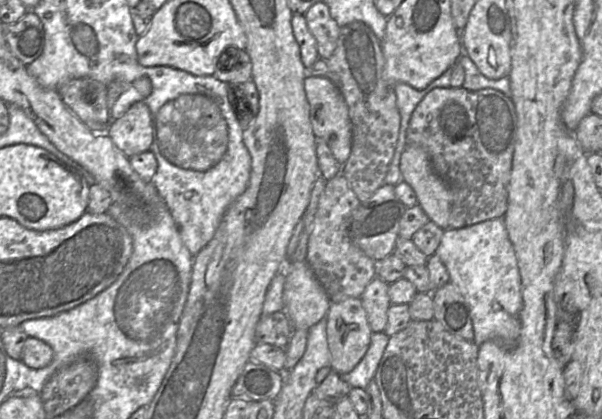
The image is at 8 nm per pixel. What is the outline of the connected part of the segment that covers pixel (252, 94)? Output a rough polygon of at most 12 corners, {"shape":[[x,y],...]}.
{"shape":[[253,79],[229,84],[228,98],[246,129],[259,111]]}

